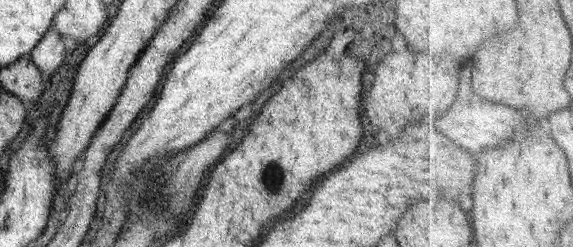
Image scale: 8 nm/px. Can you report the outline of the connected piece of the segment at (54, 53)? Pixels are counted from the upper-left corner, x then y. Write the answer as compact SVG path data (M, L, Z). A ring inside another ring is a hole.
M52 25L38 45L29 53L32 61L43 71L44 75L56 71L66 58L64 36Z

